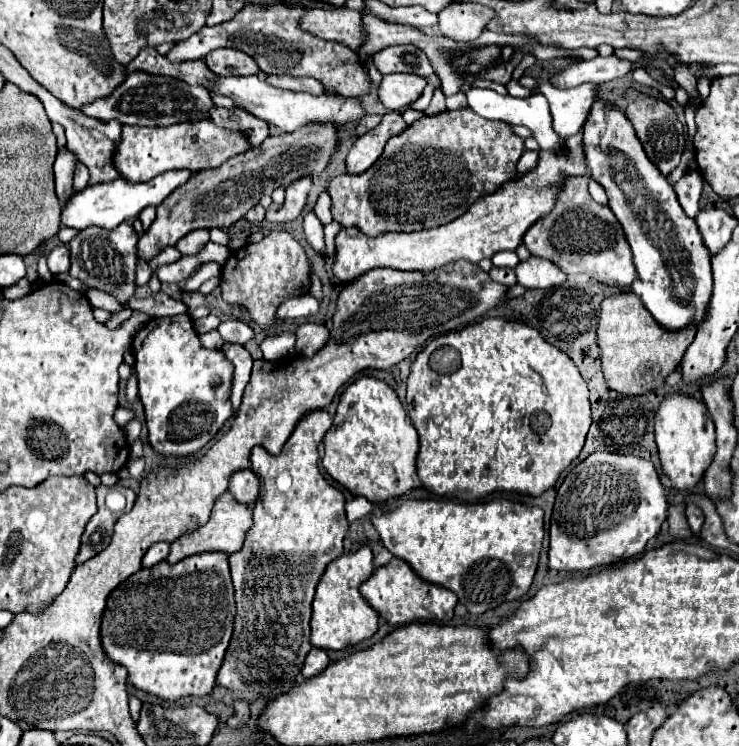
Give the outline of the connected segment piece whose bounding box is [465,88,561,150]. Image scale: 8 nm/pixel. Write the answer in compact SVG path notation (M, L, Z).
M471 88L465 92L467 96L467 106L479 114L481 118L487 120L501 120L507 124L519 124L519 126L527 126L533 134L535 140L539 142L541 150L557 150L561 144L561 138L555 134L553 126L551 126L551 112L549 112L549 102L541 92L533 92L529 98L513 98L509 94L497 94L493 90L487 88Z

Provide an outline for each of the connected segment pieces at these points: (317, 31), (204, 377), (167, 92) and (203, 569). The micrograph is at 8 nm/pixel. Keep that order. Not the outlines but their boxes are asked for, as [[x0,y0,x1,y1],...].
[[301,8,365,52],[135,314,235,454],[83,70,211,126],[101,552,235,702]]

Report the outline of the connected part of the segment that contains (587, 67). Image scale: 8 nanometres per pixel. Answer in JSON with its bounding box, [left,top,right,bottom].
[551,56,631,88]

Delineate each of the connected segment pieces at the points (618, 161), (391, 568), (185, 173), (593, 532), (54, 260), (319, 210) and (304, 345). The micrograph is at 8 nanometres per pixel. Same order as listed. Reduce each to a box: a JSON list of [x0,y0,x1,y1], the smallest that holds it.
[[583,100,711,332],[359,558,457,626],[61,170,191,230],[549,452,667,572],[47,244,69,276],[315,192,333,224],[295,322,329,356]]

